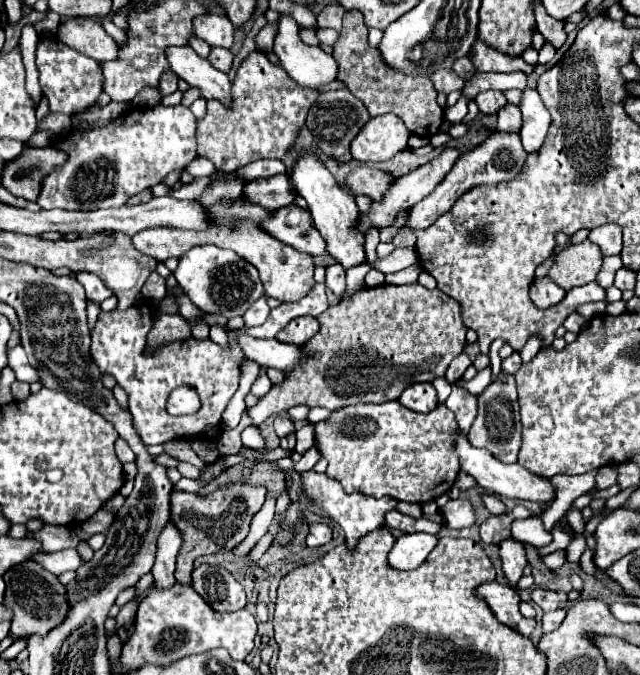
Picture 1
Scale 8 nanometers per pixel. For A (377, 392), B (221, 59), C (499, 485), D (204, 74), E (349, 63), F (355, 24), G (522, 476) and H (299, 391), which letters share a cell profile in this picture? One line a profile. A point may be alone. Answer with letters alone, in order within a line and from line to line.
A H
B
C G
D
E F

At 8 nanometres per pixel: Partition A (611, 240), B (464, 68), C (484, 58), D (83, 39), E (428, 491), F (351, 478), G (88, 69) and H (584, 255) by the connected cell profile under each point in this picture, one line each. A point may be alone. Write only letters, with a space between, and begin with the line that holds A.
A
B
C
D
E F
G
H

